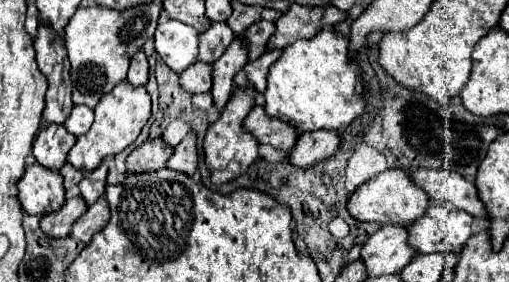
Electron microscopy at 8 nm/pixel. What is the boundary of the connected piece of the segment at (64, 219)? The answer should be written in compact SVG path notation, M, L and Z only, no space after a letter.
M73 197L65 201L65 205L55 211L41 217L41 229L47 237L67 237L73 221L81 217L87 211L87 205L81 197Z

